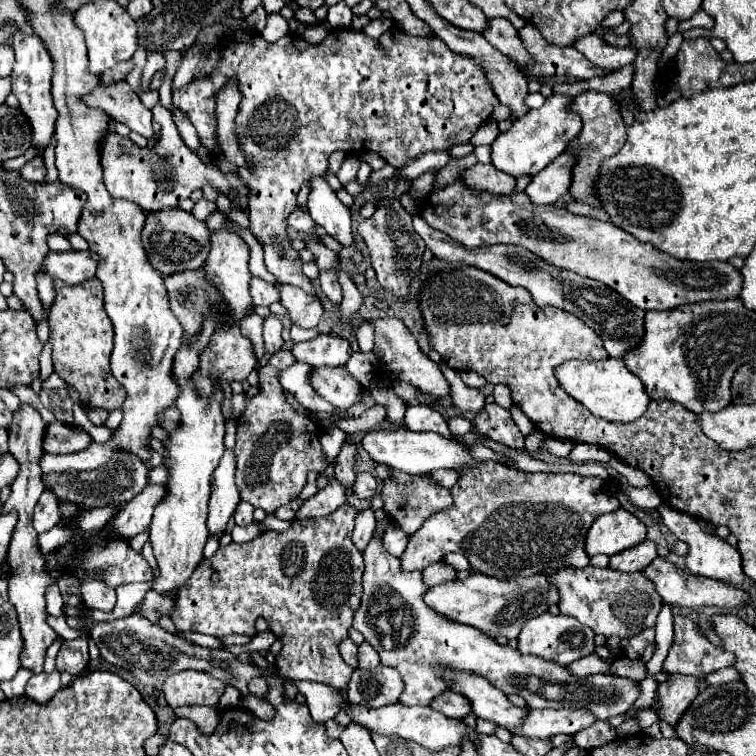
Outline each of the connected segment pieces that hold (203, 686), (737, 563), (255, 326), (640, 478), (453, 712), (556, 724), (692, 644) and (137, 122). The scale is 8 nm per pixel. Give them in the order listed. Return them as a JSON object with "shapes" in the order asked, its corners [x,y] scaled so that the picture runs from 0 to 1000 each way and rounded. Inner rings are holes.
{"shapes":[[[[242,886],[224,894],[216,918],[224,934],[279,934],[284,937],[298,915],[298,905],[274,889]]],[[[876,665],[870,671],[872,680],[880,690],[880,696],[898,712],[898,714],[906,714],[911,720],[911,733],[906,738],[906,746],[909,751],[917,757],[917,759],[925,759],[925,762],[935,762],[935,765],[946,765],[946,767],[956,767],[962,772],[970,772],[970,775],[978,775],[983,772],[985,767],[985,759],[983,759],[983,749],[980,749],[980,733],[975,725],[970,725],[967,720],[962,720],[956,712],[951,712],[948,706],[935,706],[927,701],[927,696],[922,693],[919,685],[909,683],[906,677],[901,677],[882,669]]],[[[332,415],[332,418],[319,423],[319,439],[324,447],[332,450],[335,466],[340,474],[348,474],[348,468],[351,468],[348,447],[345,447],[345,431],[348,431],[348,421],[343,421],[340,415]]],[[[811,603],[811,606],[806,608],[806,614],[808,614],[821,630],[827,630],[829,638],[832,638],[835,643],[840,643],[840,646],[851,646],[851,643],[858,643],[858,640],[861,640],[861,632],[858,632],[851,622],[845,622],[845,619],[840,619],[840,616],[835,616],[835,614],[824,611],[824,608],[819,608],[816,603]]],[[[586,915],[570,929],[570,937],[597,950],[612,950],[623,939],[623,931],[615,921],[607,921],[602,915]]],[[[697,937],[697,947],[692,955],[679,963],[679,971],[694,976],[729,976],[734,971],[758,974],[766,966],[782,960],[787,955],[782,942],[769,939],[710,939]]],[[[909,815],[893,817],[893,847],[877,876],[880,889],[935,894],[951,884],[962,884],[972,870],[956,857],[943,854]]],[[[168,106],[152,111],[131,111],[123,122],[107,130],[118,143],[131,143],[149,159],[168,164],[173,172],[200,183],[205,175],[200,169],[200,146],[189,140],[184,127],[168,111]]]]}

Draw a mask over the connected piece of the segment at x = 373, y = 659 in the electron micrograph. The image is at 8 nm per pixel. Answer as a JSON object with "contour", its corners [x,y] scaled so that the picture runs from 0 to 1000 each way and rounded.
{"contour":[[[480,849],[475,854],[475,881],[472,884],[475,886],[496,886],[501,878],[504,878],[504,873],[501,873],[501,865],[496,862],[496,857],[491,852]]]}

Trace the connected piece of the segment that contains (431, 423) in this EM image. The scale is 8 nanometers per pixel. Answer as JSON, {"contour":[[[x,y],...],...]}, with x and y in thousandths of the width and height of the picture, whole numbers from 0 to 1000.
{"contour":[[[538,537],[536,561],[549,571],[581,571],[583,577],[597,577],[589,553],[570,537]]]}

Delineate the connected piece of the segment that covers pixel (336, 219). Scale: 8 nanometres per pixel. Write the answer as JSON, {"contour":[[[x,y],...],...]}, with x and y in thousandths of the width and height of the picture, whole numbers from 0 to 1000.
{"contour":[[[425,233],[411,235],[406,278],[414,294],[430,302],[430,307],[438,315],[443,315],[454,328],[467,328],[470,312],[464,307],[464,280],[456,270],[448,267],[443,254],[433,246],[433,241]]]}

